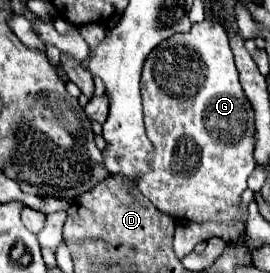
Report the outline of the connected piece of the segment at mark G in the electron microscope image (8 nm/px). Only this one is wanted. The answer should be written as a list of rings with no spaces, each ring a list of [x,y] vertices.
[[[204,20],[194,24],[190,32],[170,36],[150,52],[142,72],[144,124],[154,144],[152,172],[138,180],[138,190],[162,212],[176,214],[180,220],[194,222],[232,222],[240,216],[240,194],[254,170],[254,112],[246,100],[228,34],[220,22]]]

